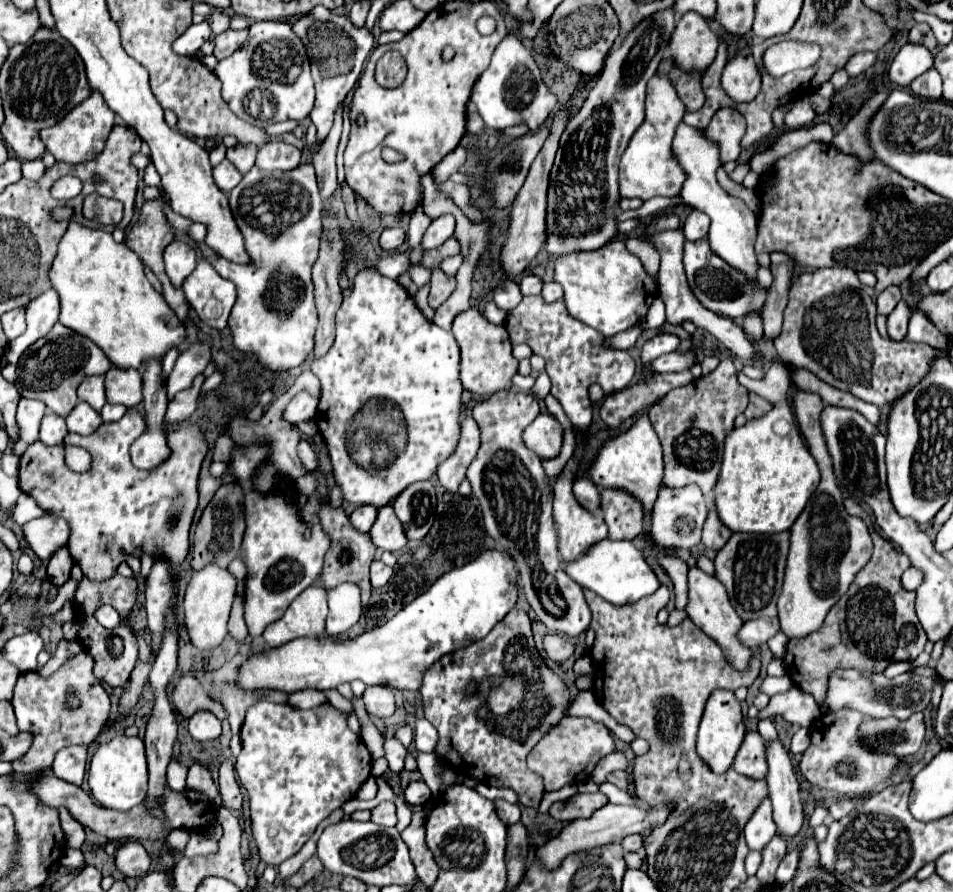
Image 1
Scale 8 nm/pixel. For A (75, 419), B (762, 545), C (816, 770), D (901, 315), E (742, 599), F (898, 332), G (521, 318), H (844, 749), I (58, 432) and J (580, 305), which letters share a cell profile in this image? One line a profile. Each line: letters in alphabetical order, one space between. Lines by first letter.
A
B E
C H
D F
G
I
J

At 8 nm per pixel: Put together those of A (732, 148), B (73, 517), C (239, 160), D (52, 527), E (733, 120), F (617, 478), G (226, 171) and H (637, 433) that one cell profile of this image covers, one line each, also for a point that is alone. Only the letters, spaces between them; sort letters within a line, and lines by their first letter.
A E
B
C
D
F H
G

